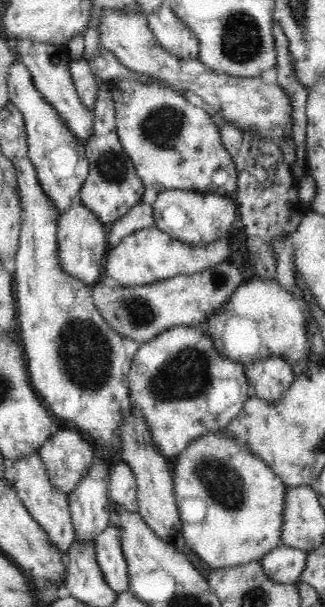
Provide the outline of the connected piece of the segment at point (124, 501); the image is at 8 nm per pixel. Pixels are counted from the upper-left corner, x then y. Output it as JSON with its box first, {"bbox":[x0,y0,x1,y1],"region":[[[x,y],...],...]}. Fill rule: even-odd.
{"bbox":[108,461,138,513],"region":[[[121,461],[110,468],[108,491],[113,504],[130,510],[132,513],[138,512],[136,476],[127,463]]]}

